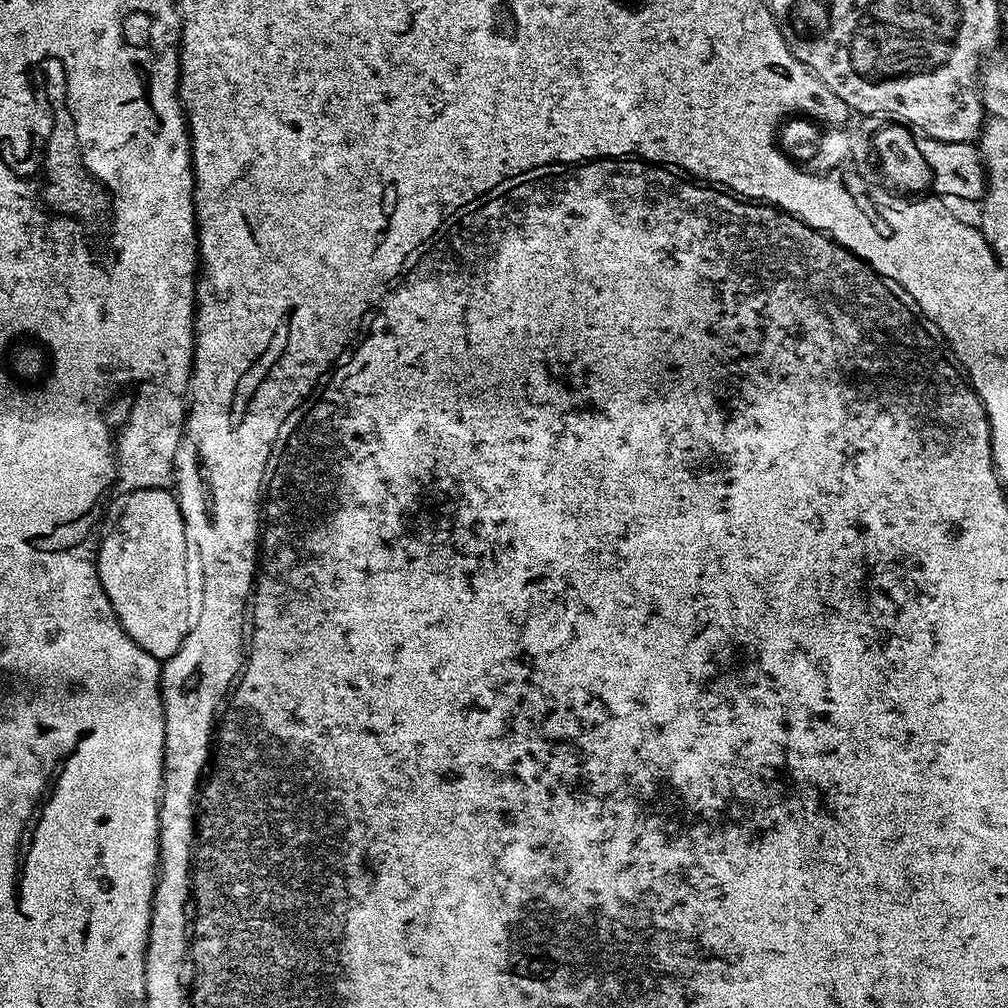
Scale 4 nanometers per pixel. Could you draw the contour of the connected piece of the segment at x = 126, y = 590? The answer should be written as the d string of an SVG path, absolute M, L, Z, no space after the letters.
M147 488L131 493L127 497L124 509L116 520L116 525L98 544L96 569L102 582L102 590L106 598L110 598L110 606L126 634L146 654L161 662L170 659L182 646L186 634L194 630L194 622L198 622L198 614L202 614L202 590L204 589L204 573L199 563L190 555L190 545L186 526L182 518L180 501L166 488Z

